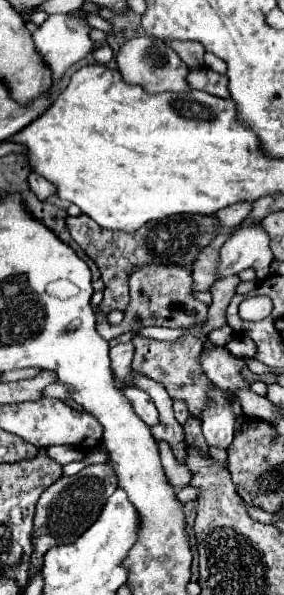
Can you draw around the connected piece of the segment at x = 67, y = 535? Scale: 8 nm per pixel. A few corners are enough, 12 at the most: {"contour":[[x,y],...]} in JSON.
{"contour":[[110,463],[50,485],[36,503],[30,579],[74,543],[116,491]]}

